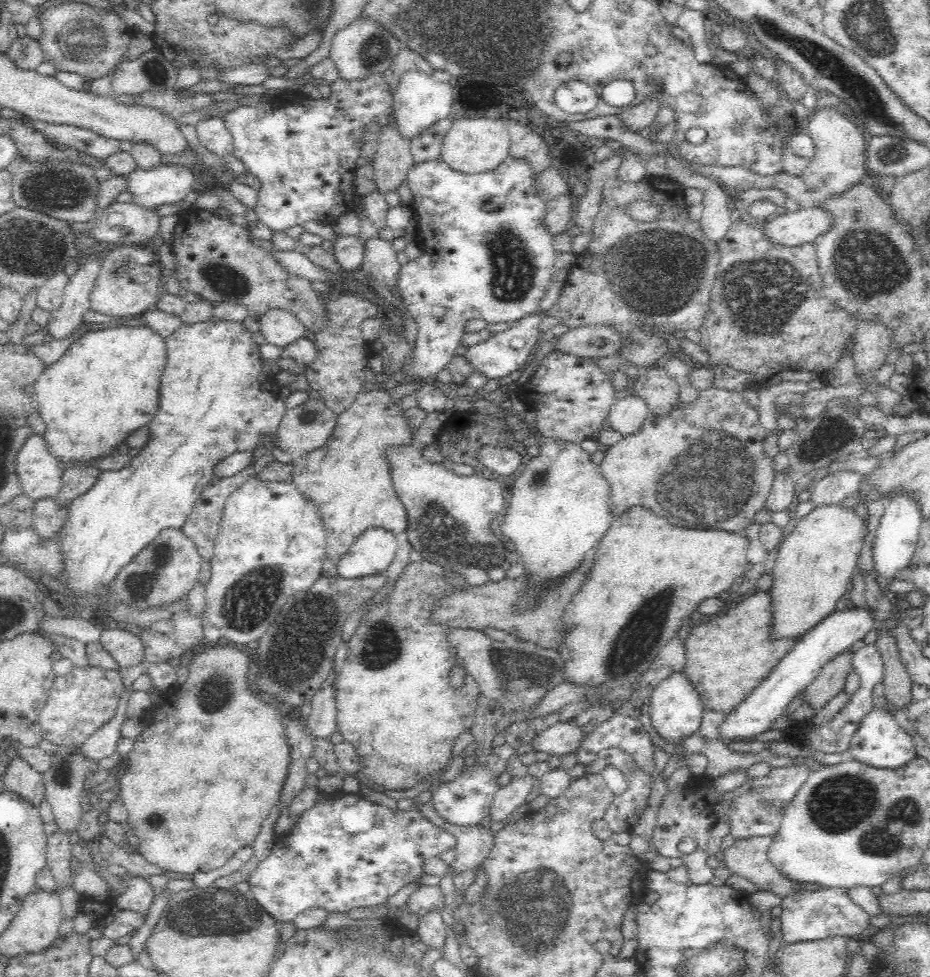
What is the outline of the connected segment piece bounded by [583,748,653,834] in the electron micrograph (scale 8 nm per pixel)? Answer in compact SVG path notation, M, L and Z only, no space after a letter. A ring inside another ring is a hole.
M606 748L596 755L591 763L584 763L585 772L588 774L600 774L606 766L617 768L623 781L623 788L614 795L613 802L606 810L603 819L606 820L612 832L630 832L632 834L634 826L638 824L638 819L643 810L648 806L648 798L652 792L652 773L642 770L633 759L633 756L622 752L619 748Z

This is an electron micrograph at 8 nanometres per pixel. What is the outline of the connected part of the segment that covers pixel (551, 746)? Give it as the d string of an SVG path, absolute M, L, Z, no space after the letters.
M558 721L540 731L531 740L531 748L536 752L546 752L549 756L575 753L584 740L582 729L574 724Z

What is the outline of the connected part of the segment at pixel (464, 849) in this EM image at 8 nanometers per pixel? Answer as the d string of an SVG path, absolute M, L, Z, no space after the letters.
M416 801L416 806L423 810L424 815L430 821L436 823L440 827L444 827L446 831L450 831L456 835L458 839L456 846L456 858L449 864L448 870L453 870L454 876L457 872L467 869L468 867L477 867L490 854L494 848L494 832L488 826L458 826L447 822L438 813L431 804L422 804Z

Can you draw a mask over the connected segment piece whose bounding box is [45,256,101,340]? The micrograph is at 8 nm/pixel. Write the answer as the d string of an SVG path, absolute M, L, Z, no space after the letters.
M95 256L85 258L84 264L80 264L64 290L64 302L56 312L50 314L49 322L45 327L52 340L64 340L80 324L84 323L84 314L91 309L90 293L96 277L100 274L100 261Z

